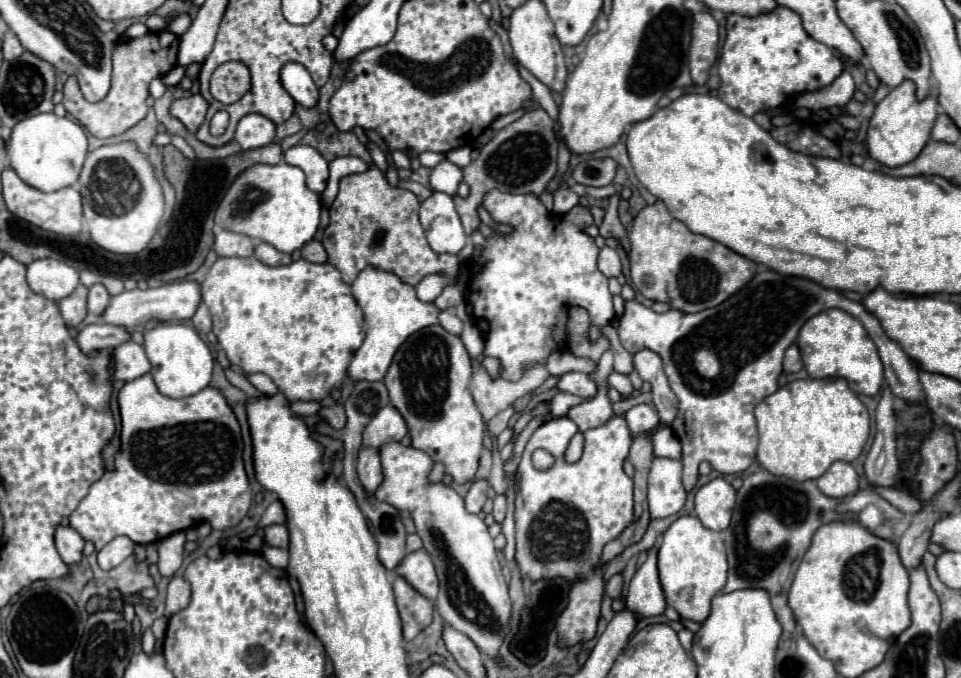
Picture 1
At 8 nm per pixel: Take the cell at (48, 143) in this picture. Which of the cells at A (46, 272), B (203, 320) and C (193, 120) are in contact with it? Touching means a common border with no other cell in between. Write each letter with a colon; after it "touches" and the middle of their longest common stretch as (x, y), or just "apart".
A: apart
B: apart
C: apart

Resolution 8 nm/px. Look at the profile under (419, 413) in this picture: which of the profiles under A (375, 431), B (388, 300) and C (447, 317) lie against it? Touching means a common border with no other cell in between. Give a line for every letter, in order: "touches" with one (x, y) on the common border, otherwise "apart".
A: touches (401, 417)
B: touches (402, 343)
C: touches (447, 331)

